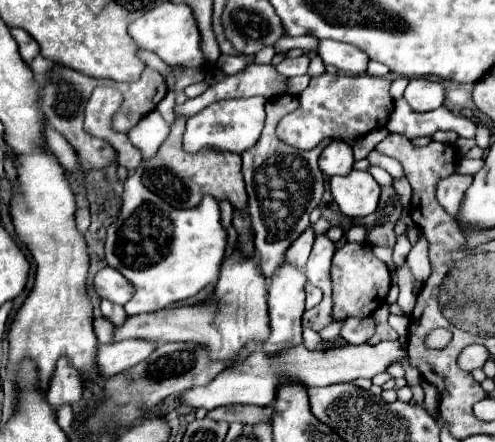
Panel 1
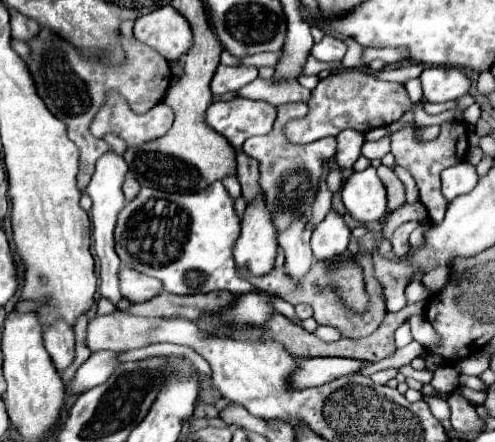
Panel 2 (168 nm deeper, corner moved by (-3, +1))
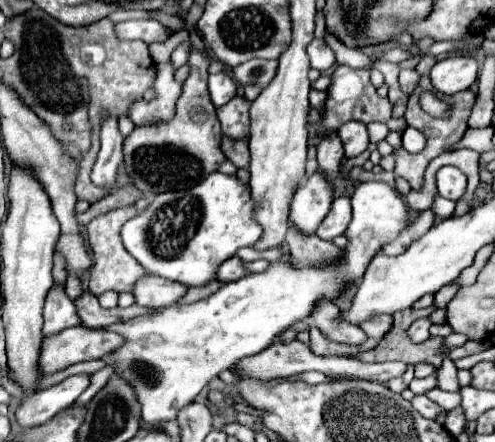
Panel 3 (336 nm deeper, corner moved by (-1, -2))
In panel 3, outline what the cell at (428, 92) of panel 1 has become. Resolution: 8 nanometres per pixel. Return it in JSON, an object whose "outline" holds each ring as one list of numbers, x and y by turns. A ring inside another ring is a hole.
{"outline":[[453,54,437,62,429,74,433,86,443,94,471,88,477,80,477,60,471,54]]}

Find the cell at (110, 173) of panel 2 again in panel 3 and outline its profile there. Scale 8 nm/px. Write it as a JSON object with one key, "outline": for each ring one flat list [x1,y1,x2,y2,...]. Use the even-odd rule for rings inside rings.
{"outline":[[103,114,101,150,99,150,97,162,95,162,93,172,91,172,93,184,97,184,97,186,113,186,115,184,117,168,123,162,121,146,123,146,123,136,119,132,117,118]]}

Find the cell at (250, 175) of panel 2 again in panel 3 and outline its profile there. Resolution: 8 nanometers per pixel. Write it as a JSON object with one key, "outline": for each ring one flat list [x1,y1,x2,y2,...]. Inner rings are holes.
{"outline":[[223,136,223,140,221,140,223,154,237,168,249,168,249,148,247,148,247,142,249,140,229,140,227,136]]}

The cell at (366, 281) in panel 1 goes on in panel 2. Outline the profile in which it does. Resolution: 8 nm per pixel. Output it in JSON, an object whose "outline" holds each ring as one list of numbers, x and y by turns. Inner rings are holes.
{"outline":[[371,253,353,255,353,257,351,257,351,263,355,263,355,265,361,267,361,271,363,271,363,281,365,281,365,289,367,289,367,295,369,295,369,305,367,305,367,311,363,311,363,313,351,311,351,309,343,303,343,299,339,297,339,293,337,293,337,289,335,289,335,285,333,285,333,279,331,279,333,269,335,269,331,261,323,261,323,263,315,261,315,263,311,265,311,271,309,271,309,273,305,275,305,279,301,281,303,285,295,285,291,279,287,279,287,275,285,275,281,269,273,269,269,275,265,275,265,277,261,277,261,279,249,279,249,281,251,281,257,289,269,291,269,293,273,293,273,295,279,295,281,299,285,299,285,301,289,301,289,303,293,303,293,305,297,305,297,303,309,303,309,305,313,307,313,311,315,311,313,317,315,317,315,321,317,321,319,325,337,327,337,329,343,333,343,337,359,339,359,337,371,335,371,333,379,327,379,323,383,321,383,317,385,317,387,311,385,311,385,301,383,301,383,287,379,285,377,277,375,277,373,255,371,255]]}

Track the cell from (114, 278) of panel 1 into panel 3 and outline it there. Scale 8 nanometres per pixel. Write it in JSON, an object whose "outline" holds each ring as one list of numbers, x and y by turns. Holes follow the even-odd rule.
{"outline":[[145,276,135,284,133,296,139,306,147,308,165,308,177,304,185,296,187,288,183,284,159,278,159,276]]}

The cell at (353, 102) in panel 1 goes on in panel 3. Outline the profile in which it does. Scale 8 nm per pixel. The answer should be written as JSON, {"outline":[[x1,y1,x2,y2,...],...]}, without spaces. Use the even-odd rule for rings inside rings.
{"outline":[[339,64,331,76,331,86,327,88,329,98,325,104,325,118,323,126,329,132,339,130,341,124,349,120,361,120,365,124,369,122,387,122,391,118,391,102,385,98,379,98,371,80,369,80,369,68,349,68]]}

